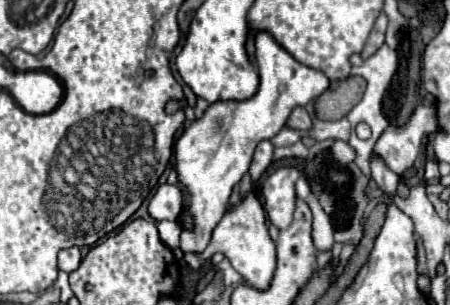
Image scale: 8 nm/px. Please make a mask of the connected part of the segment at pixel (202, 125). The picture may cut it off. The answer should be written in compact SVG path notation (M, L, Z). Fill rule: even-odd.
M268 32L254 34L256 68L260 76L258 92L242 102L214 102L208 106L200 120L194 120L190 128L182 132L176 142L176 170L180 184L186 186L188 206L194 218L192 232L182 230L182 252L202 252L210 240L212 228L224 216L230 192L242 174L248 172L254 148L260 140L270 140L286 124L290 112L296 106L304 106L318 98L330 84L330 80L288 54Z

